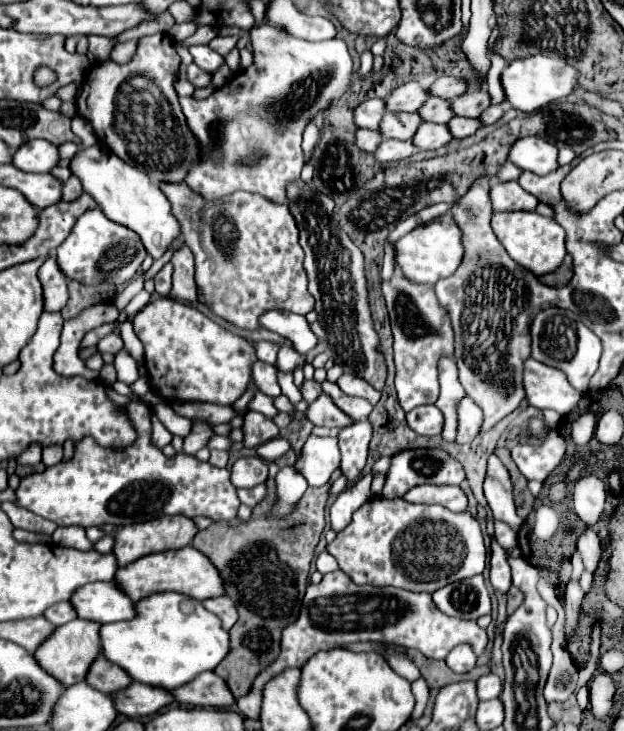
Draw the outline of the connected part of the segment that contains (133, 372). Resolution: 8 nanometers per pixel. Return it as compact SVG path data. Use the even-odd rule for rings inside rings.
M121 349L117 355L115 355L115 369L117 369L117 379L131 385L133 381L139 379L139 367L137 367L137 361L125 351Z

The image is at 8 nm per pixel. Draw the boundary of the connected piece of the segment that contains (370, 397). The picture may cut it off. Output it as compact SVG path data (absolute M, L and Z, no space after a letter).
M343 373L339 379L337 379L337 385L341 387L343 393L347 395L353 395L353 397L363 397L367 399L371 405L375 405L381 397L381 391L375 391L365 379L357 377L357 375L349 375L349 373Z

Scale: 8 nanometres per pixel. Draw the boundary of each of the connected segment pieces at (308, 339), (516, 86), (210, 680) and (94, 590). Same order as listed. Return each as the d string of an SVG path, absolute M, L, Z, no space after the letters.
M281 311L265 313L265 317L261 317L261 327L287 337L299 353L309 353L317 347L317 337L303 315Z
M545 55L515 59L513 63L507 65L507 69L501 75L507 101L511 103L513 109L525 113L533 113L545 107L549 101L569 97L577 89L577 79L579 79L579 71L575 67L565 63L561 57L545 57Z
M213 671L201 673L201 677L197 677L197 681L191 681L189 685L175 689L173 695L177 695L177 703L189 703L195 707L225 709L225 707L235 705L235 701L237 701L235 695L231 693L229 685Z
M89 583L73 593L71 603L81 619L113 623L137 617L137 603L115 583Z

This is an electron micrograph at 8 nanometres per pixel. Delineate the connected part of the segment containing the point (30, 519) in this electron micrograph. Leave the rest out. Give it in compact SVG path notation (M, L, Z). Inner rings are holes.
M3 503L1 509L7 513L7 517L11 519L11 523L19 529L27 529L27 531L35 531L35 533L45 533L45 535L53 535L53 531L57 529L57 523L51 523L43 517L37 517L35 513L29 513L13 503Z

